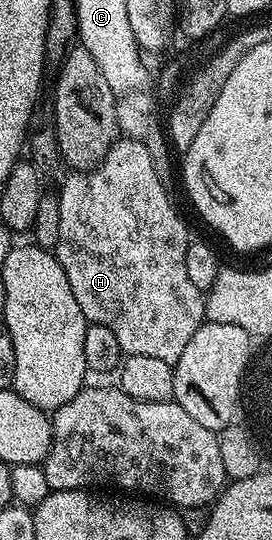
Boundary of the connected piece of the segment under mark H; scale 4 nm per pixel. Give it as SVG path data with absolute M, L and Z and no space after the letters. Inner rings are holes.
M138 138L123 139L116 139L115 145L107 151L105 158L96 168L91 168L87 172L72 171L71 177L57 189L61 206L61 238L57 238L57 246L53 251L55 257L61 262L61 270L65 270L65 278L69 278L69 286L73 289L73 298L77 298L77 306L81 306L81 314L85 314L85 318L92 324L109 326L109 330L113 330L117 338L120 353L129 356L146 354L152 358L161 358L161 362L169 362L173 366L181 358L189 338L193 338L193 334L197 334L197 330L205 322L207 314L205 294L197 290L197 286L193 286L189 274L185 271L185 250L189 243L187 228L183 225L178 210L171 205L171 200L167 197L168 189L157 178L157 170L153 166L153 158L149 150Z

